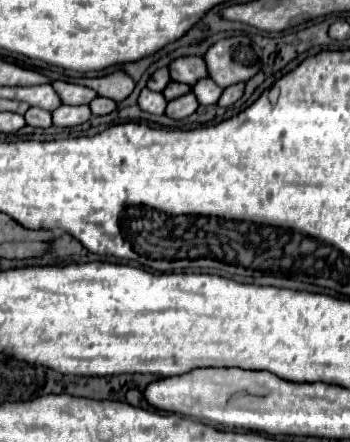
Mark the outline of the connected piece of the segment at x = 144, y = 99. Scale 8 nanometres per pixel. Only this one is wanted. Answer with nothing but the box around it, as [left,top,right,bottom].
[137,88,167,114]

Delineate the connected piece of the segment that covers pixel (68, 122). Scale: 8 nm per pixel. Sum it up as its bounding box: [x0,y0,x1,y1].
[51,104,91,126]

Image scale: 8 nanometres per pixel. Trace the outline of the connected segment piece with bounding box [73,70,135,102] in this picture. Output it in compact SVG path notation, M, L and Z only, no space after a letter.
M115 70L115 72L107 74L107 76L99 76L99 78L73 78L73 82L89 86L99 96L111 98L115 102L125 100L131 94L131 90L135 88L133 78L127 72L123 72L123 70Z

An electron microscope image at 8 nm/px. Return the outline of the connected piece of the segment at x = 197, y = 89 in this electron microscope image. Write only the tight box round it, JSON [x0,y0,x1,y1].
[191,78,223,106]

